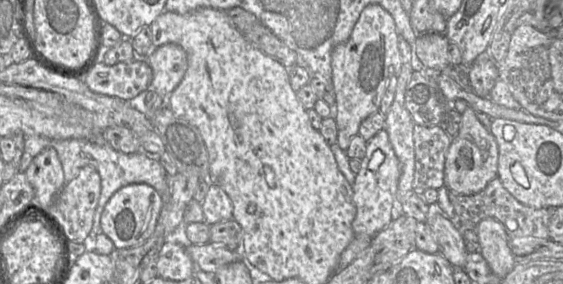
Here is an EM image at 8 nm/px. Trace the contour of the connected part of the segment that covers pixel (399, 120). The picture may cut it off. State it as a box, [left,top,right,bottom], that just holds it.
[384,35,415,211]

